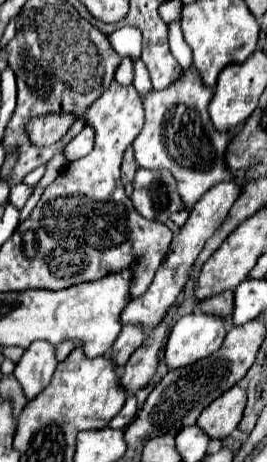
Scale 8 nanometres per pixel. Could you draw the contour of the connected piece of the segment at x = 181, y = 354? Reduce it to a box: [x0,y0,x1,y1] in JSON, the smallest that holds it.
[165,313,225,367]

